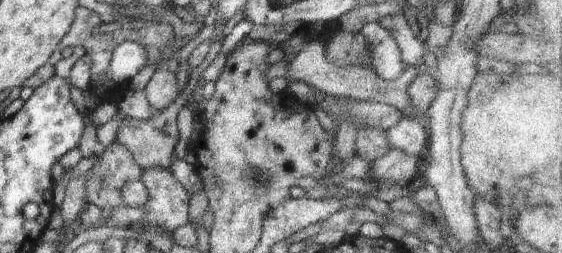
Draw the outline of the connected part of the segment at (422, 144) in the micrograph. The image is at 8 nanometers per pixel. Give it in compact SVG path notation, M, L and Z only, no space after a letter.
M403 118L396 126L386 131L386 138L392 150L422 157L429 142L429 133L419 121Z

